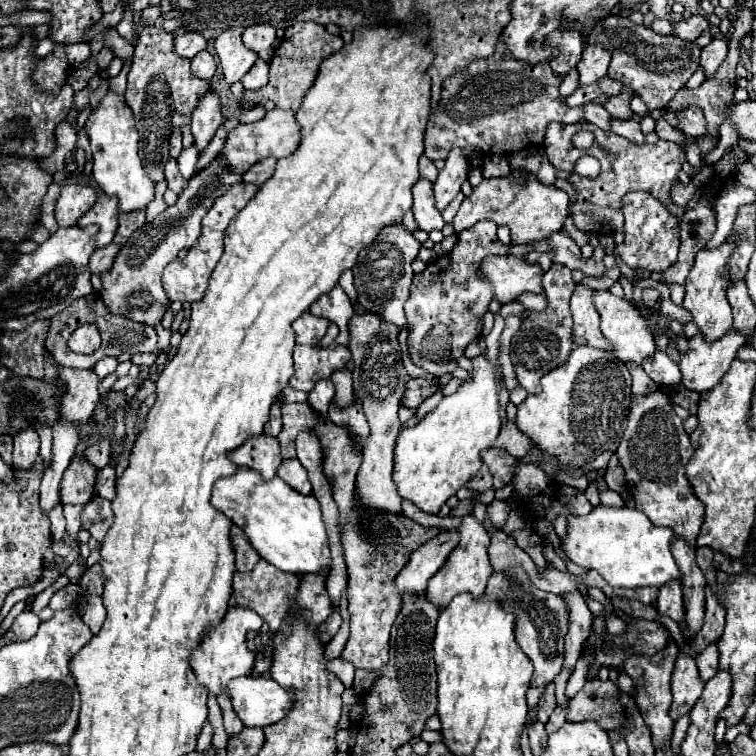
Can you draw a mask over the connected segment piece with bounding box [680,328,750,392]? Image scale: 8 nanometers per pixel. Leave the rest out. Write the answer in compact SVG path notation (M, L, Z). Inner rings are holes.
M730 328L722 338L708 342L702 334L690 338L688 352L682 356L682 384L690 390L710 390L730 368L736 350L750 342L748 334Z

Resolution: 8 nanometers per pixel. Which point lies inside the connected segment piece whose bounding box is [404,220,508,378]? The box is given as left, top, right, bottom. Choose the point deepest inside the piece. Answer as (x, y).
(447, 301)

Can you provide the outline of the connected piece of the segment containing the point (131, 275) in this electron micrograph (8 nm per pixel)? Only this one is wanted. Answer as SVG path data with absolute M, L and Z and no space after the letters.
M222 156L210 162L206 168L196 172L174 206L168 206L160 212L152 222L146 222L138 228L126 246L118 252L118 258L106 274L102 274L102 300L106 300L108 310L114 310L120 316L126 316L134 322L142 322L146 326L160 326L166 312L170 312L170 300L162 288L162 270L178 256L182 248L192 248L200 238L202 218L212 208L214 200L226 194L226 190L234 184L242 182L242 174L234 172Z

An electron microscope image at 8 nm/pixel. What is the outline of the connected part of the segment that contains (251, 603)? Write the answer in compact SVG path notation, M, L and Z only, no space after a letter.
M260 560L254 566L254 570L250 570L250 572L234 572L234 584L232 584L234 592L232 592L232 596L234 596L238 606L258 612L262 616L262 620L270 626L270 630L276 634L286 620L304 616L304 608L298 608L298 612L296 612L298 604L294 602L294 596L298 596L298 586L300 586L298 576L280 572L276 566L268 564L266 560Z

